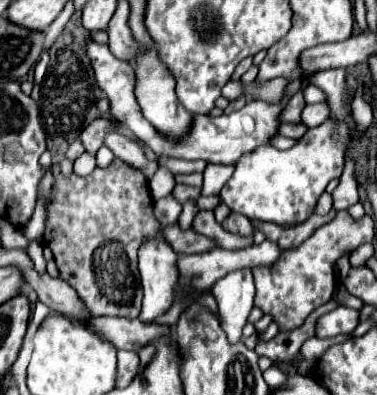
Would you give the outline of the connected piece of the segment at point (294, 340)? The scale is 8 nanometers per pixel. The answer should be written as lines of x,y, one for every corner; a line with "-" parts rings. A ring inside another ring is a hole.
329,301
325,307
317,307
317,311
313,311
309,315
309,319
305,319
305,323
301,327
297,327
293,331
281,331
273,339
269,339
269,341
259,339
257,347
255,347
257,355
269,357
273,363
283,363
287,359
295,359
297,353
299,353
299,347
303,345
303,341
315,335
315,323
317,323
317,319
321,315
329,313
335,307
337,307
337,303

